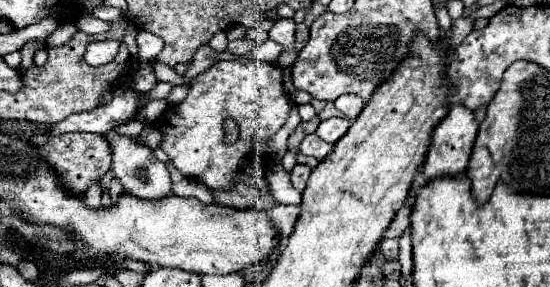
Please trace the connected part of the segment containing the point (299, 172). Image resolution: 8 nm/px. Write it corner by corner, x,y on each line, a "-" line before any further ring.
296,165
296,167
290,171
290,181
292,181
292,185
294,185
296,191
300,191
300,193
304,191
310,173
312,173
312,169
306,167
306,165

